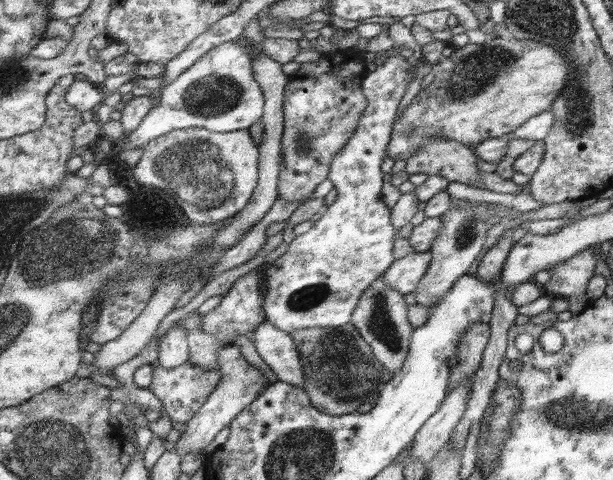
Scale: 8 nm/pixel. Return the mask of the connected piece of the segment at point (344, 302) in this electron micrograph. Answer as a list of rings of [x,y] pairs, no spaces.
[[[399,48],[389,49],[385,51],[385,54],[389,54],[389,57],[373,73],[367,73],[367,76],[363,78],[362,92],[367,98],[367,109],[360,117],[354,137],[331,161],[328,178],[333,182],[334,190],[338,193],[337,199],[328,206],[319,220],[314,221],[310,230],[291,241],[283,255],[265,265],[263,280],[266,289],[263,309],[266,321],[285,333],[291,334],[297,329],[309,329],[309,327],[338,328],[349,324],[363,293],[394,264],[393,241],[397,235],[397,229],[394,229],[393,216],[389,219],[389,209],[385,207],[383,201],[379,201],[384,183],[384,175],[379,167],[387,157],[395,113],[411,82],[413,65],[409,65],[407,59],[401,57]]]

